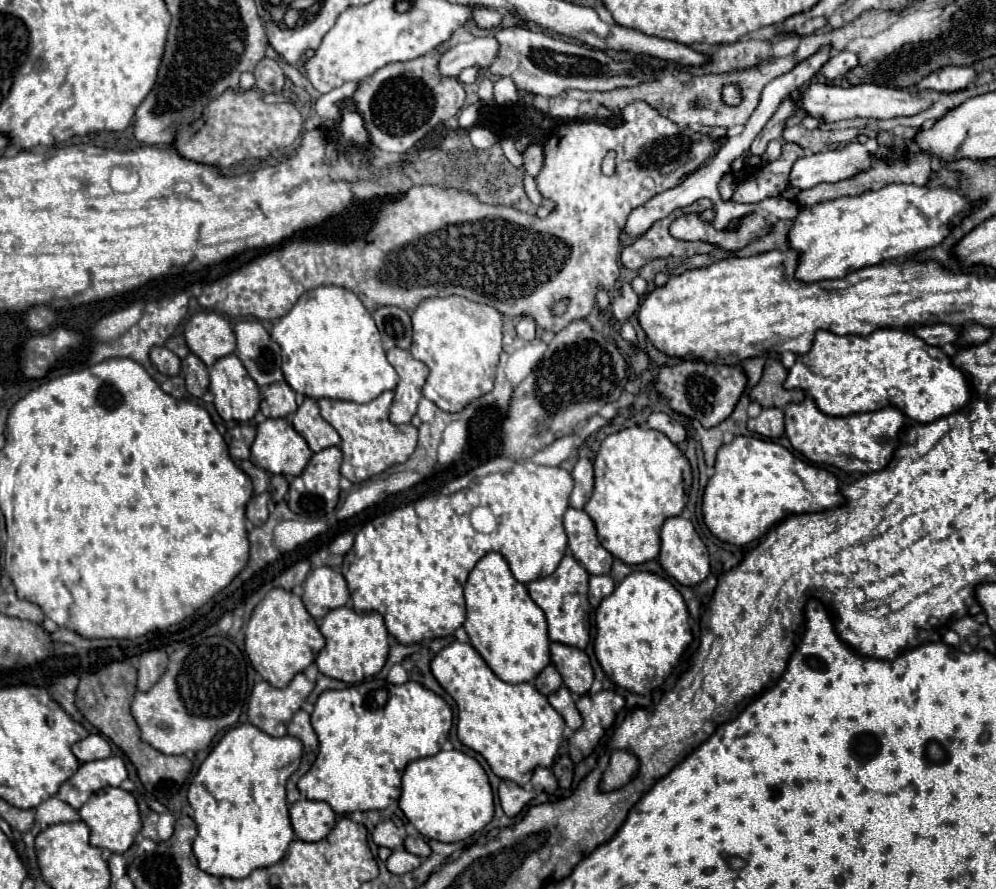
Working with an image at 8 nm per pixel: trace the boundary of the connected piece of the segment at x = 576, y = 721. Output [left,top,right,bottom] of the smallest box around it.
[548,685,582,731]

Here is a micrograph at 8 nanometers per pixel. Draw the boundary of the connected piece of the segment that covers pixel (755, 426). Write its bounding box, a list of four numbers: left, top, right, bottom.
[748,407,784,437]

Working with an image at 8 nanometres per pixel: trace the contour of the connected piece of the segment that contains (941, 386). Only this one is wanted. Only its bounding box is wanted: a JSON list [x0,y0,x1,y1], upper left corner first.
[784,329,970,423]

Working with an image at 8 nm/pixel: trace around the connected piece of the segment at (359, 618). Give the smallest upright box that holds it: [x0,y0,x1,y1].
[316,607,388,685]

